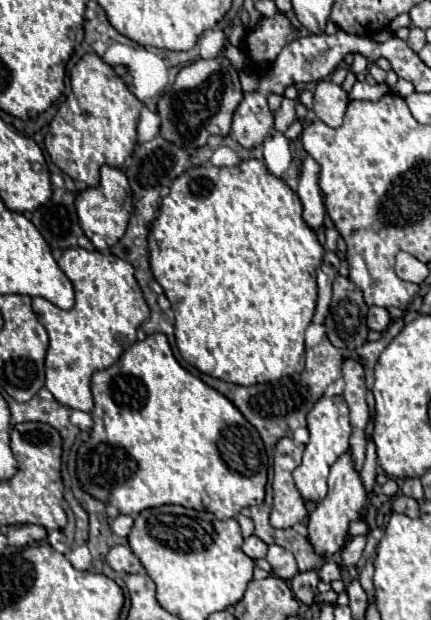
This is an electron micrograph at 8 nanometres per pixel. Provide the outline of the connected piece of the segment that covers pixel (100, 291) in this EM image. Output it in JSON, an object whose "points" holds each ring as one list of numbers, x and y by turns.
{"points":[[71,247,63,251,57,263,75,287,75,305,65,311,43,297,33,297,33,311,49,335,45,385,49,385,53,397,65,407,91,413,91,375,111,367,137,341,137,327,149,317,149,307,135,281,133,265,111,253,103,255,99,251]]}

